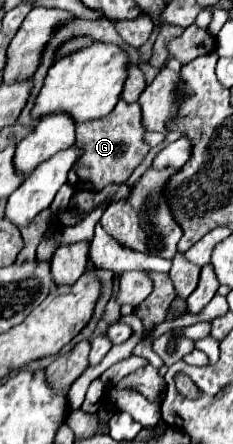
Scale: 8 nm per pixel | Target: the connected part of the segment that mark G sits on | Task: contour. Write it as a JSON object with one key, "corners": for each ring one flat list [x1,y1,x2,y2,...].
{"corners":[[121,98,107,118,79,124,75,148,83,150,83,154,79,156,79,162,75,162,69,174,69,186,73,190,101,190,107,184,125,182,149,154,149,146,143,142,141,106,137,102,127,104]]}

